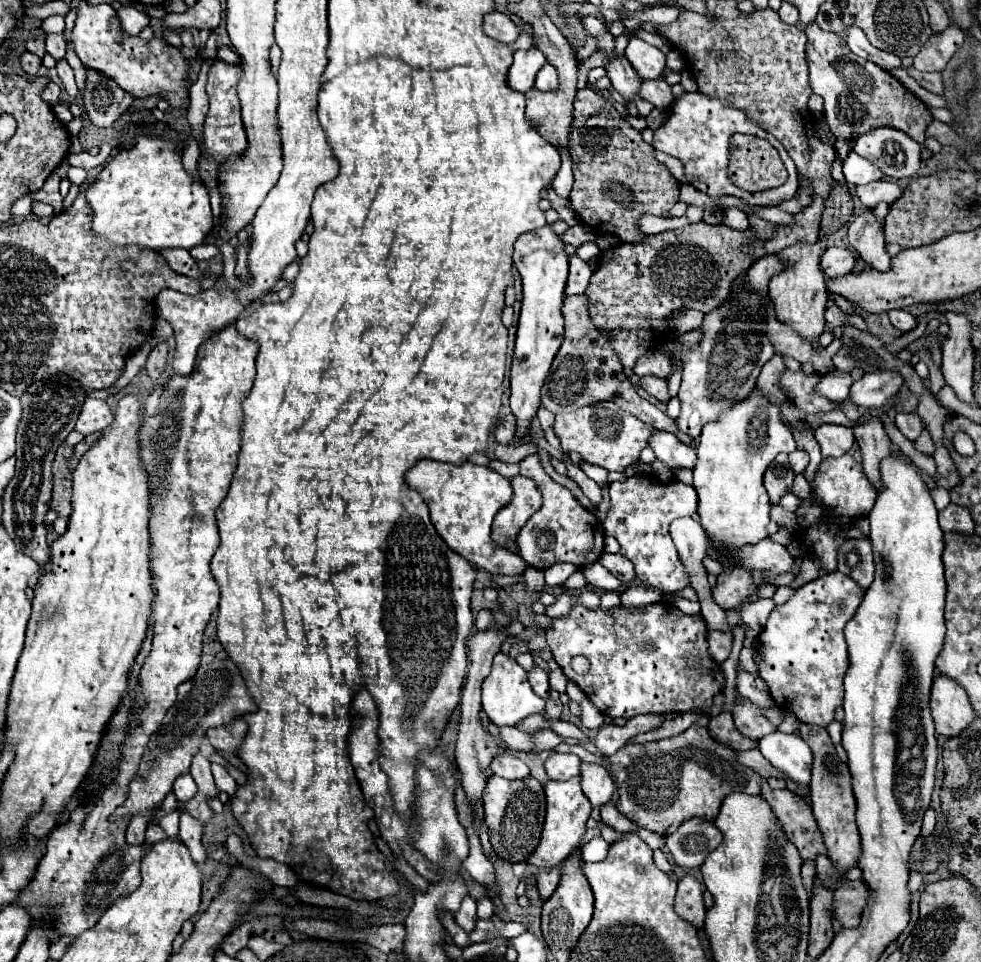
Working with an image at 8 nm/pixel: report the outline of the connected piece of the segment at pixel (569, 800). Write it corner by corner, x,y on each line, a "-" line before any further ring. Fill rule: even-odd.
572,777
568,781
548,781
544,785
546,793
546,821
544,821
544,831
538,849
530,855
528,863
538,865
538,867
554,867
566,857
572,855
574,849
580,847
584,833
586,833
586,821
592,813
592,805
582,793
580,787
580,777

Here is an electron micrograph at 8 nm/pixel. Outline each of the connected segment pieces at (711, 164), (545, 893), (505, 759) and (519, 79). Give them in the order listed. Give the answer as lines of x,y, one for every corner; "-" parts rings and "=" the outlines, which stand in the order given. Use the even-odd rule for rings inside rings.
684,93
680,99
674,101
672,113
668,115
666,123
654,133
654,149
668,153
672,157
678,157
684,163
686,169
686,179
690,185
696,189
708,193
710,197
720,197
720,195
736,195
744,199
748,205
778,205
780,201
792,199
798,193
798,175
796,167
784,149
780,141
772,134
766,133
762,127
754,125
748,121
746,113
734,107
724,105
722,101
714,101
702,93
-
720,113
720,115
718,115
-
732,133
746,133
746,135
756,135
760,138
767,139
770,144
778,151
782,161
786,161
786,171
788,171
788,181
786,185
780,185
776,189
766,189
758,193
750,193
744,189
738,189
728,181
726,167
728,167
728,139
=
558,869
544,871
544,873
538,873
536,875
536,885
538,885
538,891
540,891
542,901
546,901
556,891
558,883
560,883
560,871
=
500,755
492,761
492,771
498,775
498,777
504,777
504,779
522,779
522,777
530,777
530,769
524,761
520,761
518,757
514,755
=
532,47
526,51
516,51
514,53
514,63
508,71
508,85
516,91
530,91
534,87
536,73
540,67
546,63
546,57
540,49

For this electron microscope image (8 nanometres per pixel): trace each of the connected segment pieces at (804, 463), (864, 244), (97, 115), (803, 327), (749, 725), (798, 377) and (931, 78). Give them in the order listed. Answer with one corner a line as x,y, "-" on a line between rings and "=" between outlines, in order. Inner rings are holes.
796,449
790,453
790,465
794,469
794,473
804,473
804,469
808,467
808,453
804,449
=
864,211
850,223
848,241
870,267
874,267
876,271
890,269
890,255
884,247
882,225
876,221
872,211
=
86,69
84,107
94,125
110,127
132,103
132,93
116,87
112,79
96,73
96,69
=
798,243
794,247
788,247
780,251
780,257
790,263
788,269
784,269
780,275
772,277
770,281
770,299
776,309
776,317
780,323
792,327
804,341
814,343
820,339
820,335
826,331
826,305
828,305
828,293
826,293
826,279
820,269
820,245
804,245
=
738,697
732,707
732,717
736,729
752,739
762,739
764,735
776,731
776,727
762,715
762,707
748,701
746,697
=
784,371
780,377
780,385
788,389
792,403
796,407
800,407
806,413
818,413
818,411
832,411
838,409
840,403
832,403
820,395
816,395
812,389
814,385
820,381
822,375
812,373
812,375
804,375
802,371
792,373
792,371
=
908,67
908,73
910,73
924,89
928,89
930,93
936,93
936,95
942,95
942,93
944,93
940,73
922,73
922,71
916,71
916,69
912,69
912,67

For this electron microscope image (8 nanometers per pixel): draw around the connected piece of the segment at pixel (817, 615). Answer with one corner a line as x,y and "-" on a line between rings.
834,571
834,573
820,575
818,579
798,587
794,595
788,599
788,603
776,605
774,611
770,613
768,623
764,625
758,637
760,653
764,657
758,675
766,681
774,703
782,711
792,713
798,721
826,727
828,723
832,723
834,711
842,705
842,697
844,697
842,681
850,667
844,627
856,615
862,599
864,599
864,589
860,589
850,577
844,577
844,573

